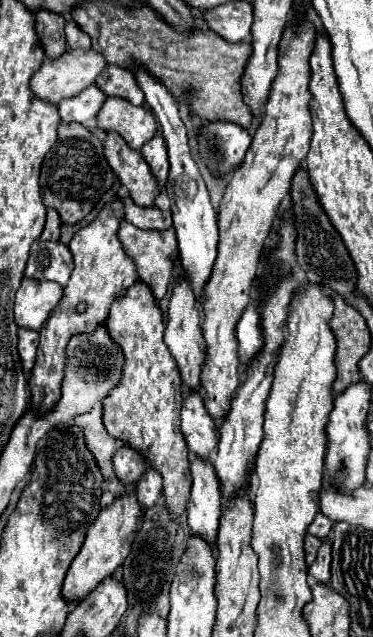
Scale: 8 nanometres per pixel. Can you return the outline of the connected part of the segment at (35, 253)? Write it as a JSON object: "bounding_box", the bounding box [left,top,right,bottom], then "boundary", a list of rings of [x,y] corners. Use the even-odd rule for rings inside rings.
{"bounding_box":[25,241,71,287],"boundary":[[[35,241],[31,245],[31,255],[25,269],[25,275],[29,275],[31,279],[49,279],[65,287],[71,271],[71,251],[61,241]]]}

